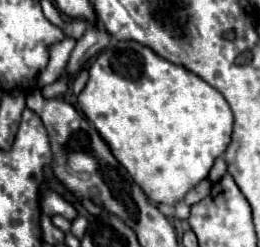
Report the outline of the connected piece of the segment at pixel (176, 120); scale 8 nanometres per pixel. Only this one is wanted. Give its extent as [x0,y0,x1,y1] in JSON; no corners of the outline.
[77,41,233,203]

